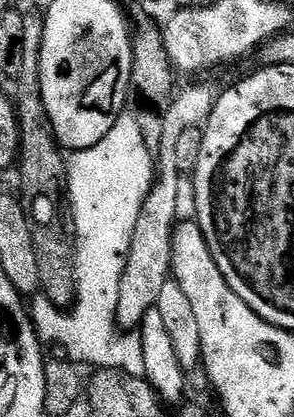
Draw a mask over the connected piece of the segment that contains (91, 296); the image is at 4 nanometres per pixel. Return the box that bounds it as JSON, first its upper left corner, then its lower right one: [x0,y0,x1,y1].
[29,111,157,377]

